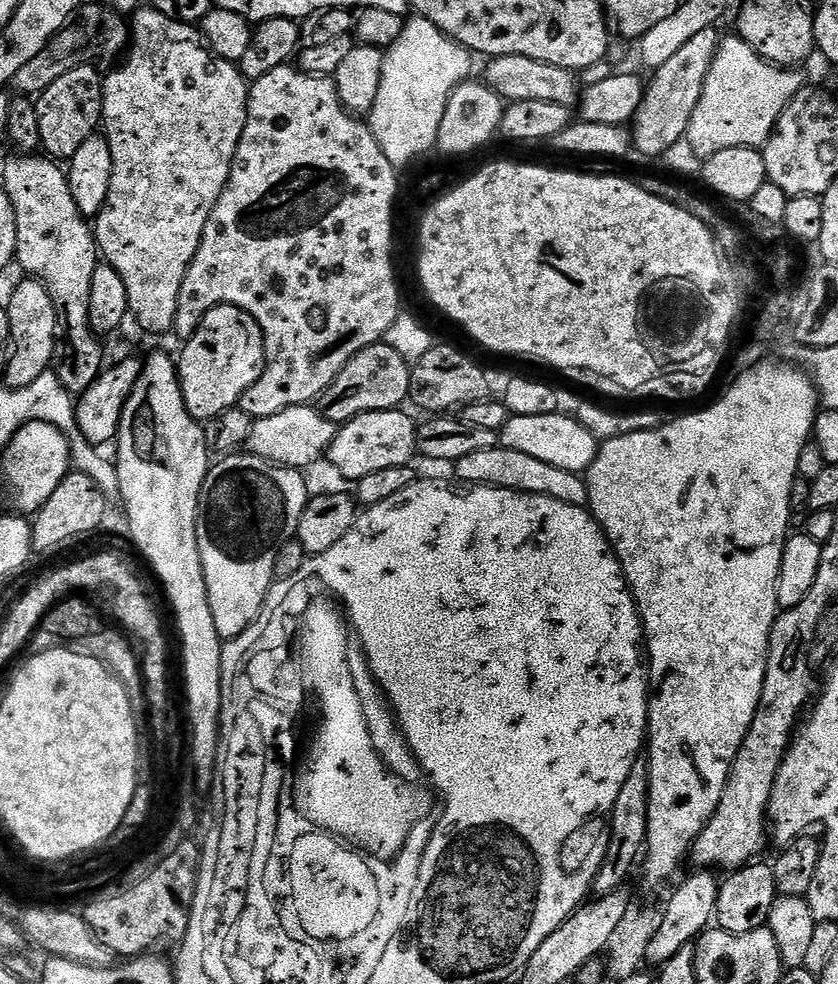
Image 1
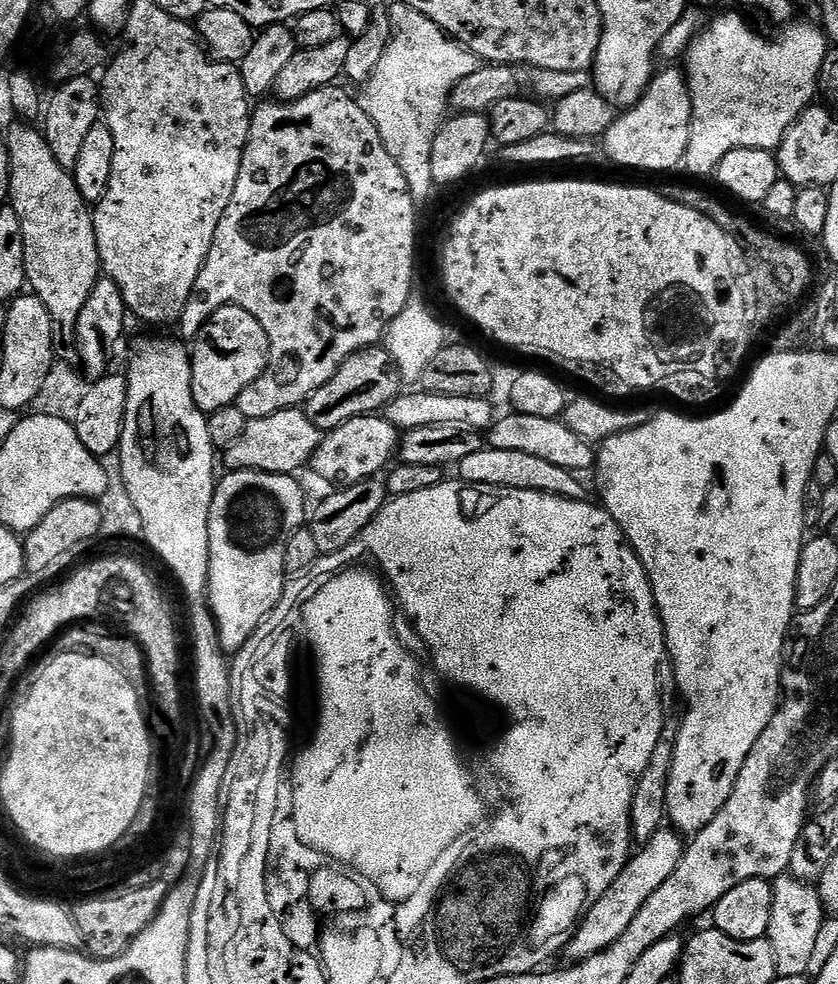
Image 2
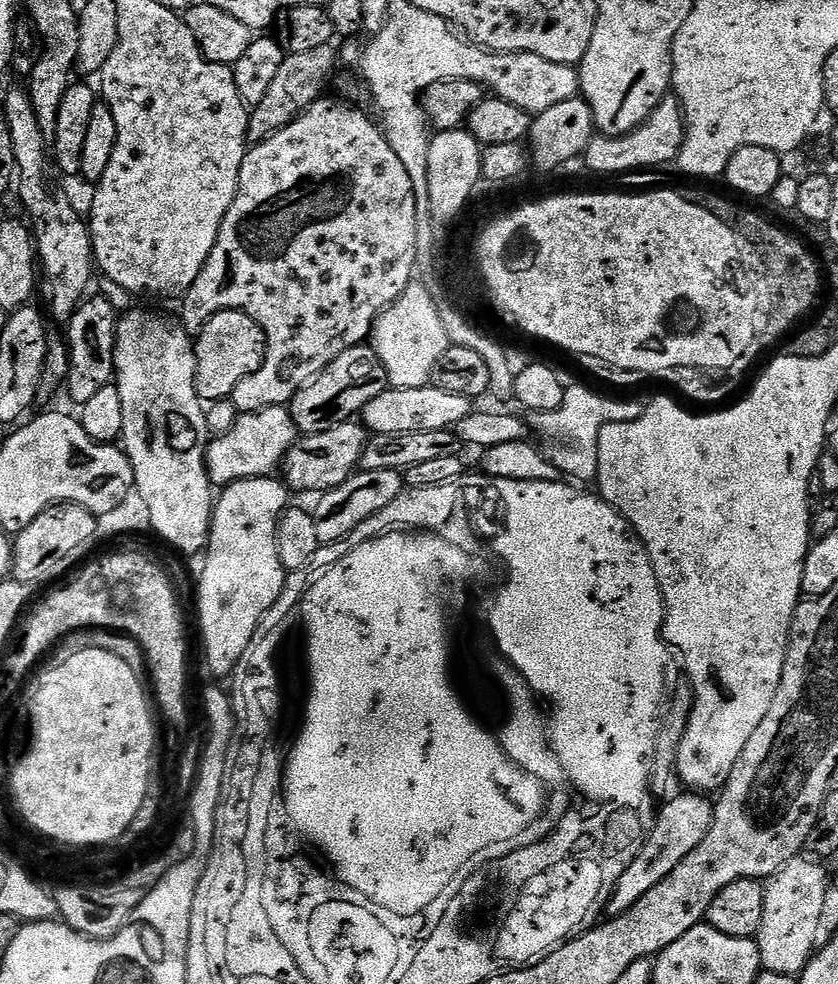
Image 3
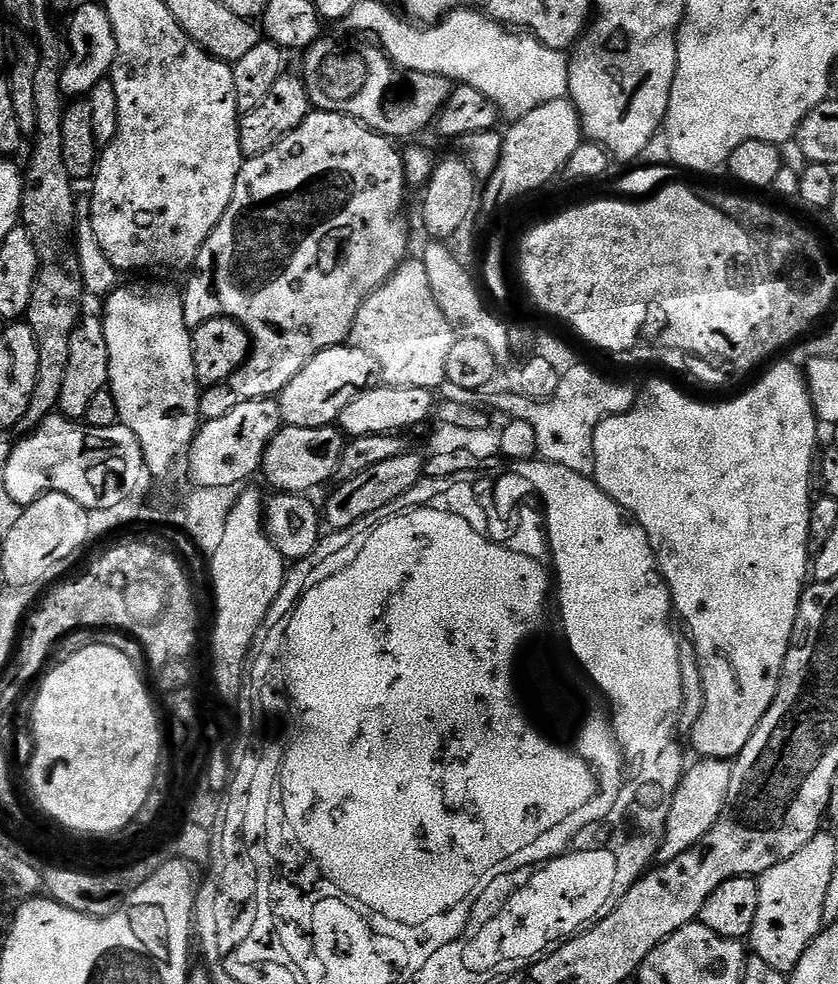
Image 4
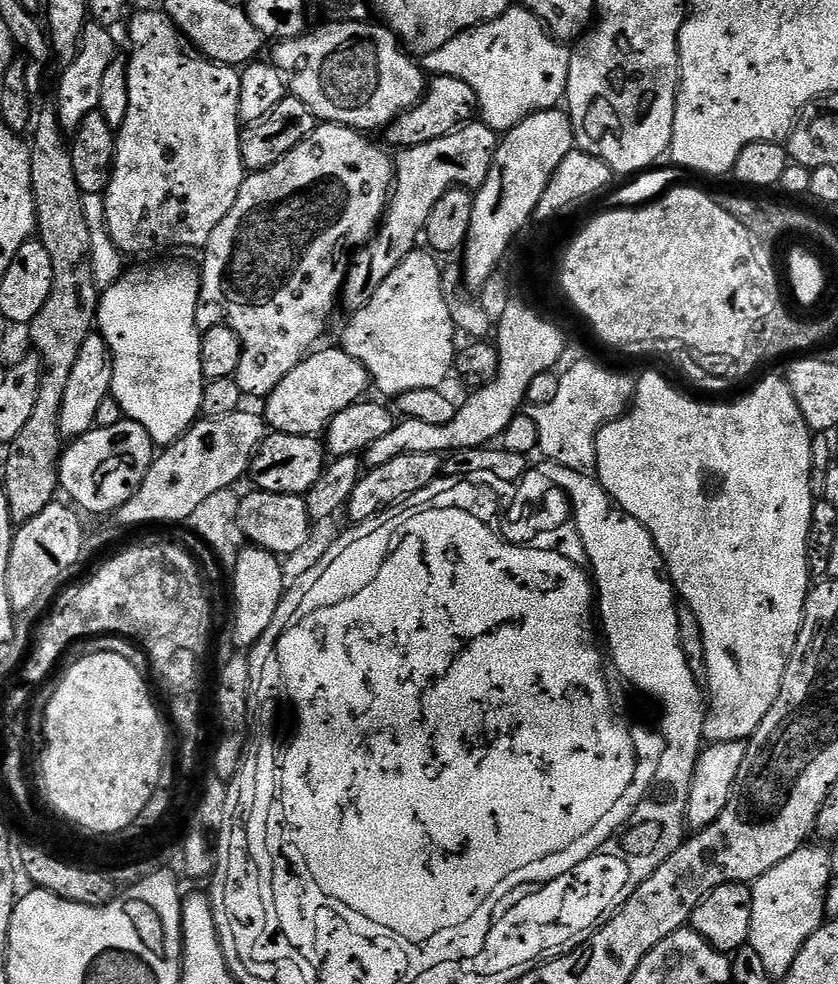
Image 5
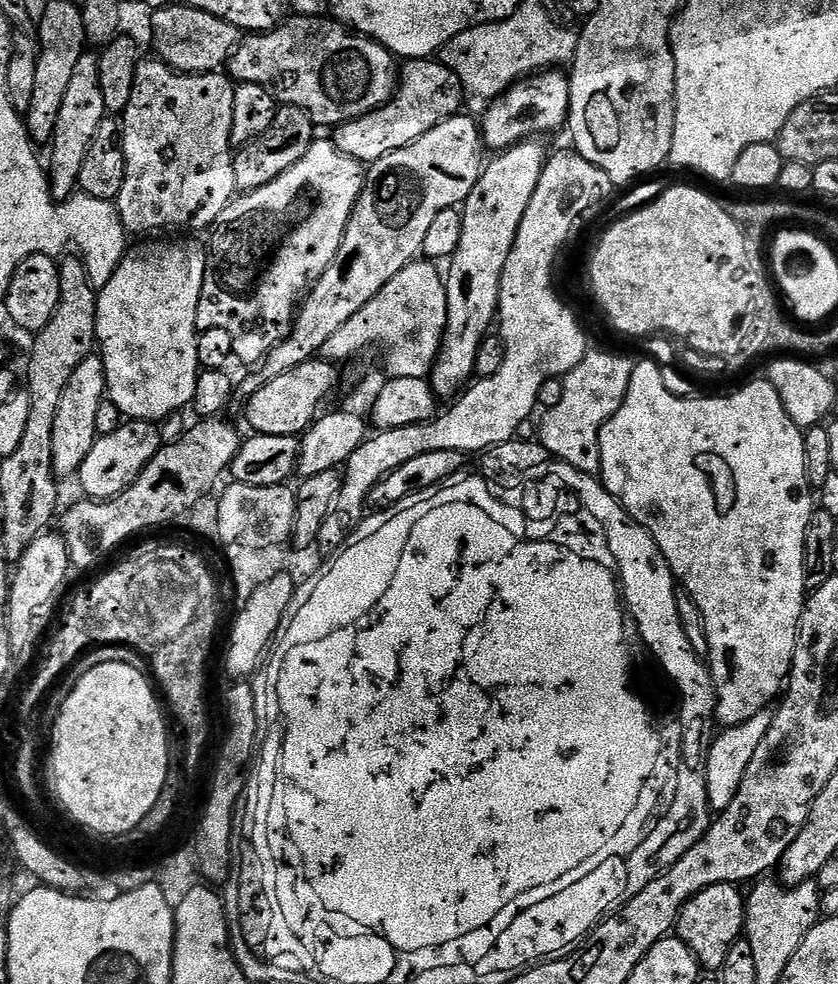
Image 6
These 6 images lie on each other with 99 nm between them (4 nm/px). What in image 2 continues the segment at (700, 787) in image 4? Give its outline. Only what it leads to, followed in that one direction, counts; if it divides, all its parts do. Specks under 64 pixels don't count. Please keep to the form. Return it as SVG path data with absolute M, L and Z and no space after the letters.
M660 826L650 839L646 840L629 857L627 866L616 873L615 880L600 892L581 915L575 932L571 935L571 950L575 959L584 959L608 948L628 929L629 923L637 916L638 909L646 898L662 884L677 868L684 855L685 845L681 835L670 826Z

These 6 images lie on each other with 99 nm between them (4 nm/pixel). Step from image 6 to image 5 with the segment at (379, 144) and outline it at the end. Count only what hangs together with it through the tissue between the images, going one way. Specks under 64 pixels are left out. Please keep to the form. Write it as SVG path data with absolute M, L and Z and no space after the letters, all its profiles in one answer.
M432 76L427 81L424 96L414 107L393 120L386 135L396 150L422 146L422 142L434 142L434 138L446 138L446 134L457 132L464 124L471 124L478 116L478 94L462 82L462 78Z

